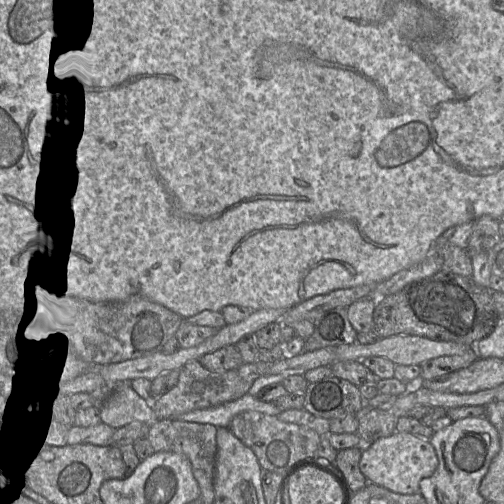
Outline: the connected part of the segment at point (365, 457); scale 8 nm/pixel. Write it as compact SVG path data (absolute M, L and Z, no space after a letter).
M398 431L365 448L359 461L359 468L368 482L405 495L419 493L420 481L432 476L437 467L438 458L430 439Z

